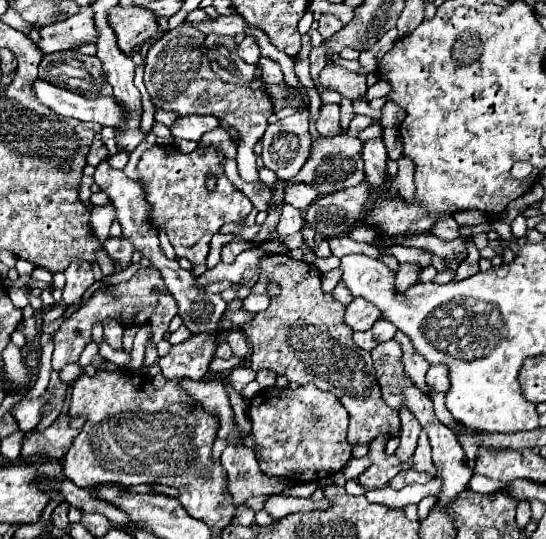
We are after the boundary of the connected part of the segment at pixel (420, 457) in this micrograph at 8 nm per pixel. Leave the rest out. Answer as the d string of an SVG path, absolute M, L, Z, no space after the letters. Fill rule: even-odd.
M426 432L420 434L418 448L416 448L414 456L412 456L410 468L420 470L420 472L426 472L426 474L430 474L432 478L436 476L436 466L434 466L434 462L432 462L432 454L430 454L430 444L428 444L428 438L426 438Z

